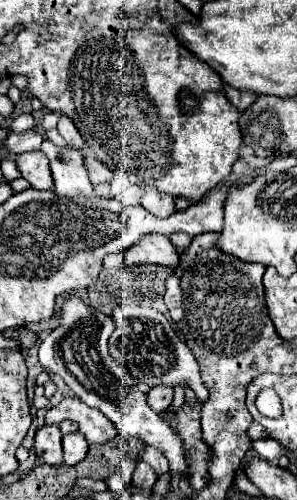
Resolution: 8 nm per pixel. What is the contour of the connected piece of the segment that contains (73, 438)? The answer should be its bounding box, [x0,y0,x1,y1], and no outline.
[63,433,89,465]

